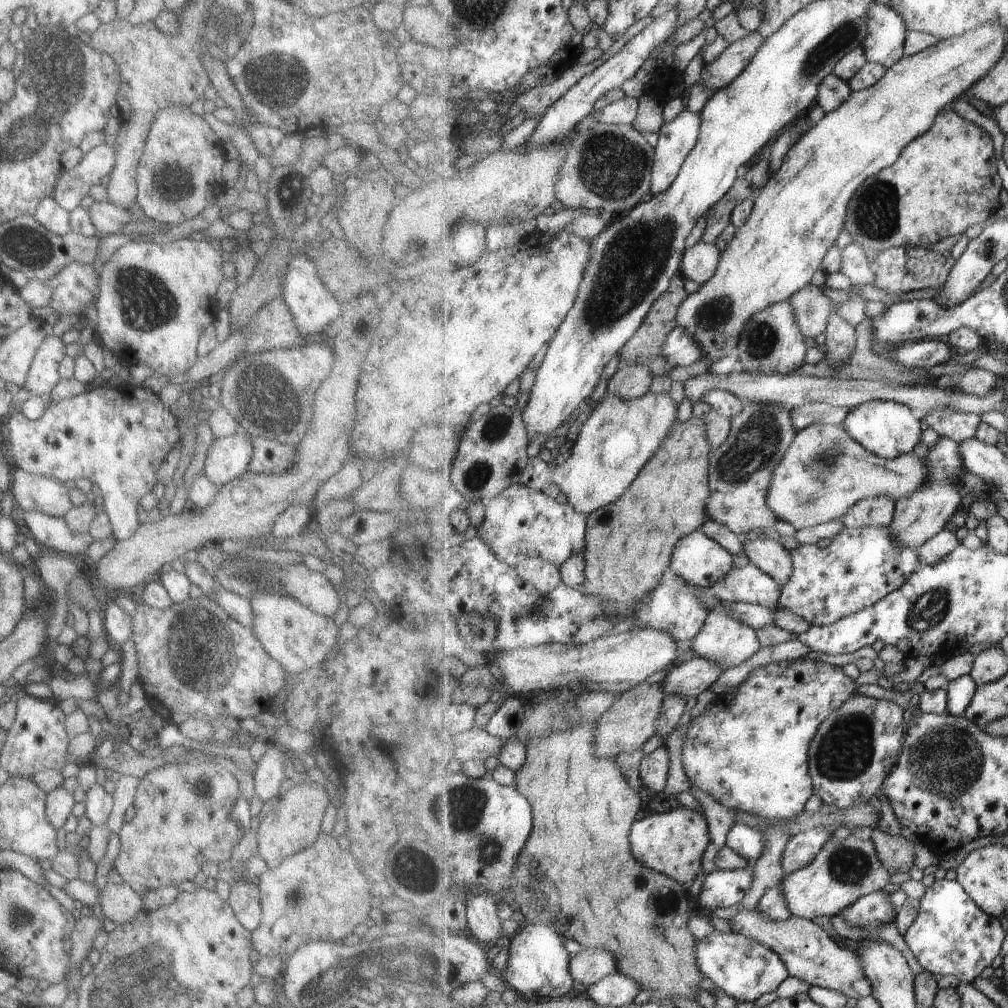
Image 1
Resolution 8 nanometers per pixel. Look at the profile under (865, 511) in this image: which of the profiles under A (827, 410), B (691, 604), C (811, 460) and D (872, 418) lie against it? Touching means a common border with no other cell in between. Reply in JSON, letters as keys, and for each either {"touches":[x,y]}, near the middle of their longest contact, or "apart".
{"A":"apart","B":"apart","C":{"touches":[870,497]},"D":"apart"}

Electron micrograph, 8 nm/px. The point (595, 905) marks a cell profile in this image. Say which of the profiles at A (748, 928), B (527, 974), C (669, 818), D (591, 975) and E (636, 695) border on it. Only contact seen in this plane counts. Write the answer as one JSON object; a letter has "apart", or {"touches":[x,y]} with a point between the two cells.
{"A":"apart","B":{"touches":[547,923]},"C":{"touches":[648,866]},"D":{"touches":[608,951]},"E":{"touches":[594,747]}}

